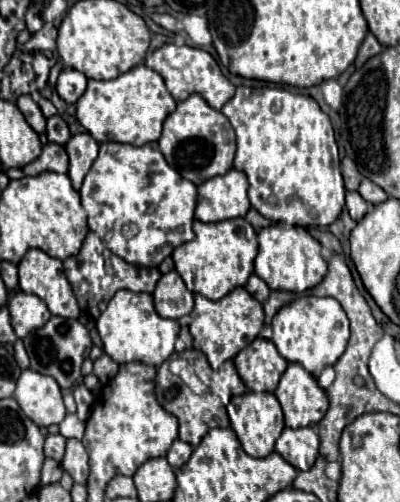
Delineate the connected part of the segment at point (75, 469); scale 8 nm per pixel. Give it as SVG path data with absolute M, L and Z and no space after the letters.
M68 440L66 444L66 454L62 460L62 468L74 478L76 484L86 486L88 474L90 474L90 464L88 464L88 454L78 440Z

